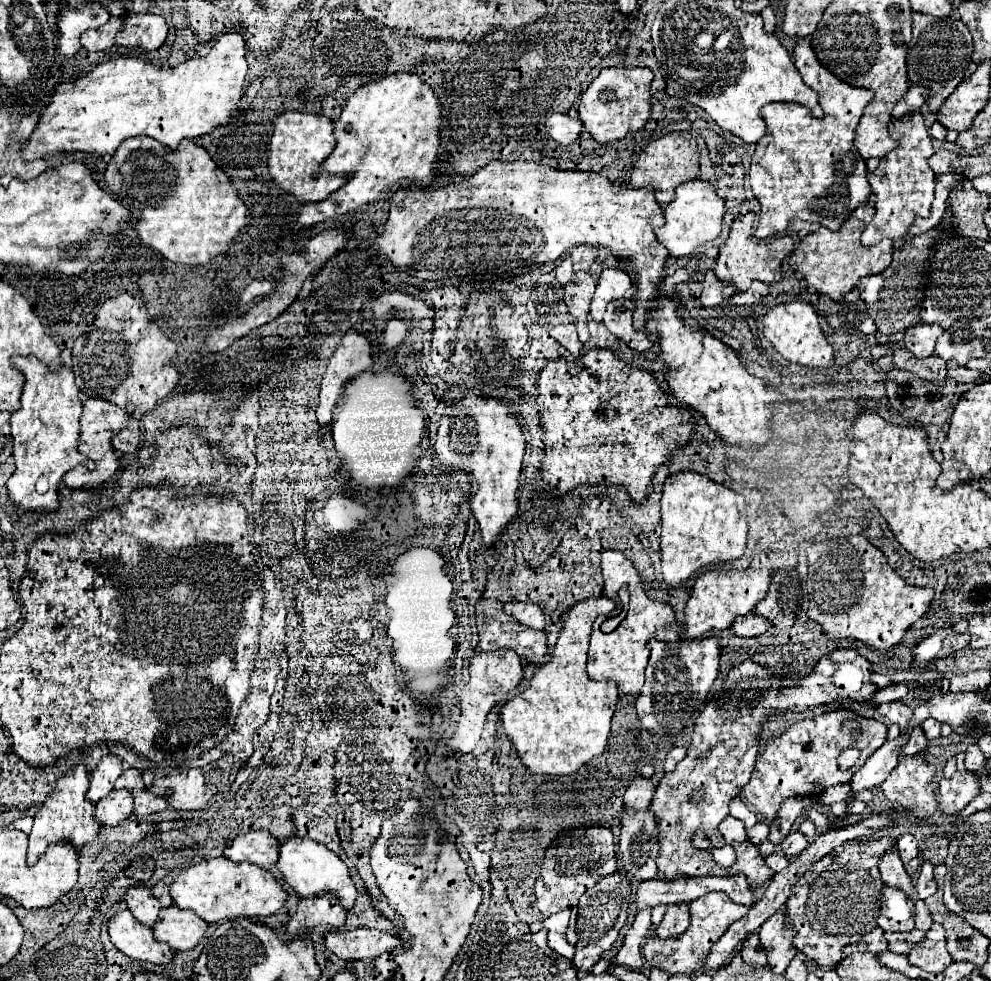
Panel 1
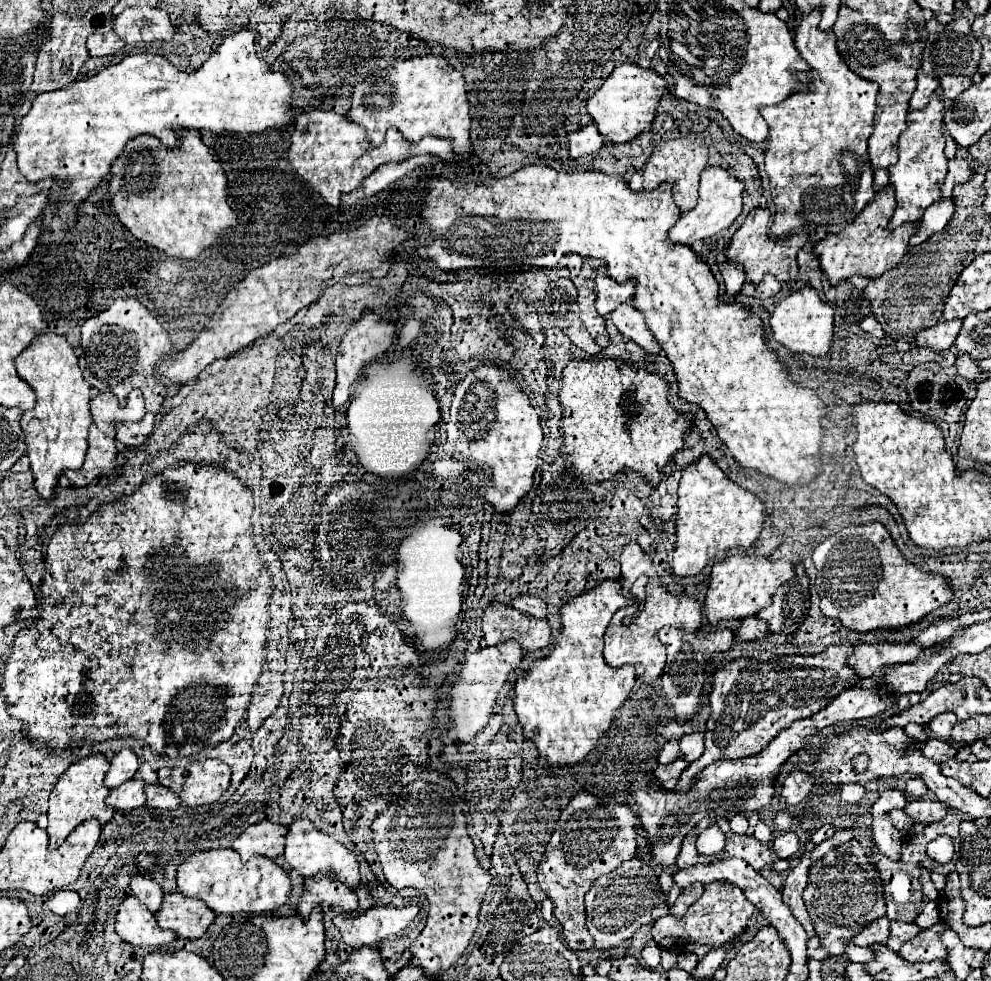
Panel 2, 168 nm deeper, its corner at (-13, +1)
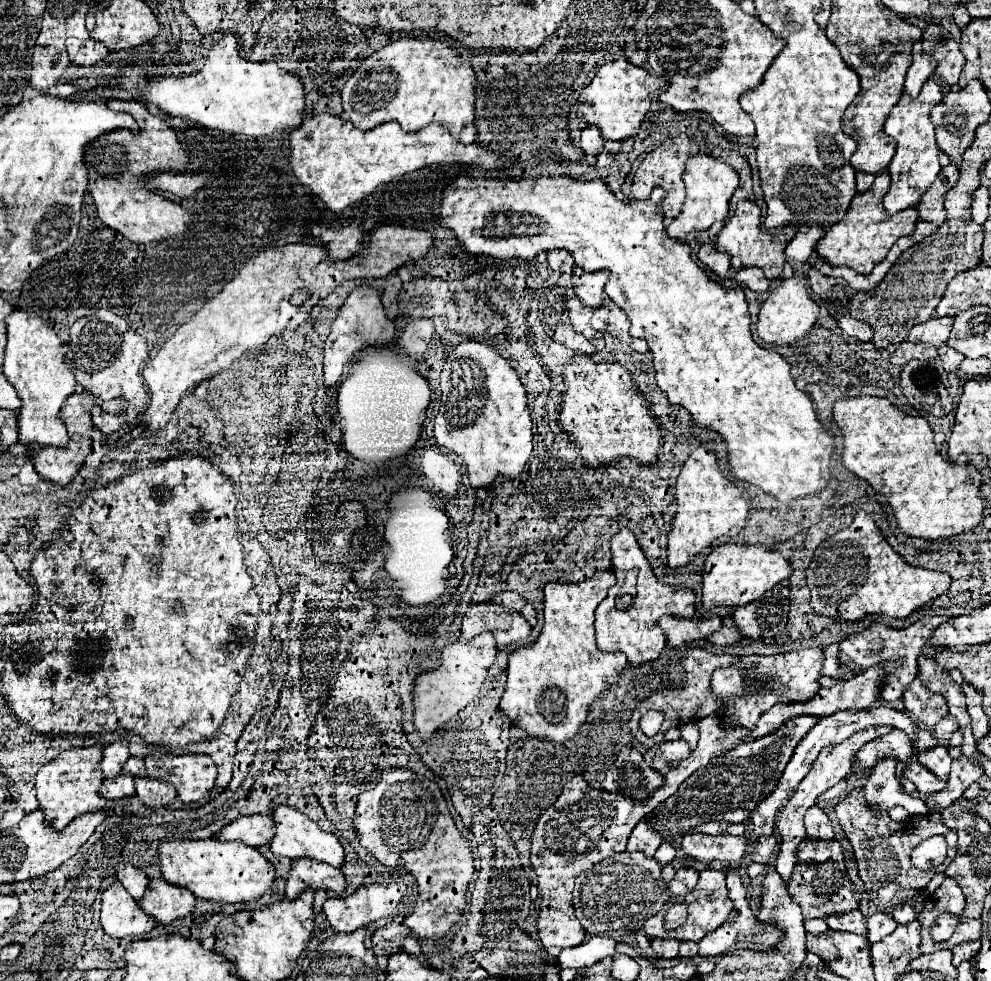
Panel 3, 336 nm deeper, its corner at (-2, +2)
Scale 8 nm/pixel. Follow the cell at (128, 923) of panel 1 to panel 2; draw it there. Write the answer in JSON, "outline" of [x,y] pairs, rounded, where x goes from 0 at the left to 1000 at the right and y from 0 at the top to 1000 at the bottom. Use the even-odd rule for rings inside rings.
{"outline":[[[133,912],[129,914],[117,933],[117,951],[135,965],[170,965],[178,953],[163,949],[157,935]]]}

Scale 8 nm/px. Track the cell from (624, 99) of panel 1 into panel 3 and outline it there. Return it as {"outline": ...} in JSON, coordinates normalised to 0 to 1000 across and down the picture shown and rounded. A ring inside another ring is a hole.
{"outline":[[[621,61],[608,65],[598,84],[584,98],[584,120],[602,128],[610,143],[631,143],[645,135],[645,128],[655,114],[657,100],[665,92],[665,80],[653,71],[639,67],[635,61]]]}

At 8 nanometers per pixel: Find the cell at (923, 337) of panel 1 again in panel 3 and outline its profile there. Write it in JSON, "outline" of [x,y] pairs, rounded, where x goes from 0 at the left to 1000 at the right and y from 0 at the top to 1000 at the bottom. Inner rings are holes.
{"outline":[[[939,324],[927,332],[921,332],[915,347],[923,349],[923,351],[941,351],[941,353],[950,353],[952,349],[956,349],[958,338],[962,334],[962,324]]]}

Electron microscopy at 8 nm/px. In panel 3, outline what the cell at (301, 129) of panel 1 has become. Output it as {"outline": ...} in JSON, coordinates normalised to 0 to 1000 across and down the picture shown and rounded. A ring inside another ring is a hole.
{"outline":[[[320,116],[310,118],[302,130],[294,135],[294,173],[304,188],[312,190],[334,216],[344,216],[352,208],[376,198],[380,190],[397,186],[409,177],[435,167],[481,167],[506,165],[516,169],[516,159],[495,155],[483,147],[467,147],[459,143],[445,126],[433,126],[421,135],[407,135],[401,124],[388,124],[374,133],[362,133],[344,118]]]}

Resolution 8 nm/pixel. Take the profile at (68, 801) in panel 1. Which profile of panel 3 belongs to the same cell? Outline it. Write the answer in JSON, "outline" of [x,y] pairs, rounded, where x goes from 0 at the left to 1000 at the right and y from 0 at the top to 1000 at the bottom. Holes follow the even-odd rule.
{"outline":[[[96,758],[90,762],[66,765],[58,773],[39,783],[35,791],[37,815],[41,820],[41,826],[45,828],[47,840],[51,840],[55,846],[64,846],[80,830],[106,824],[108,815],[100,811],[100,801],[106,793],[102,787],[102,773],[104,773],[104,760]]]}

